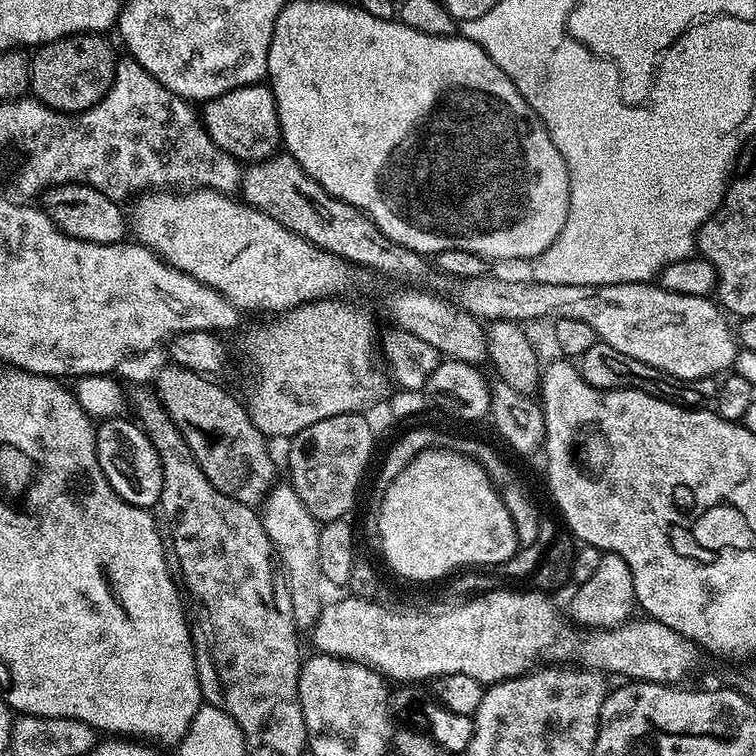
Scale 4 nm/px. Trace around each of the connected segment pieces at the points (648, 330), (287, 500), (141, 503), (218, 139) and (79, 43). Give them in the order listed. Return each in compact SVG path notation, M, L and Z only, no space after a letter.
M492 274L463 281L462 288L464 311L481 322L551 322L560 318L574 318L591 326L599 343L614 346L614 350L627 354L629 358L638 358L638 362L646 362L646 366L654 366L654 370L662 370L674 378L716 378L727 373L736 363L738 341L733 325L728 325L729 317L719 303L706 296L674 294L652 282L550 286L528 278L495 280Z
M273 483L269 488L258 515L270 538L272 548L276 551L278 567L286 582L286 590L290 590L290 606L294 610L296 623L308 626L319 617L320 609L326 603L325 579L322 566L318 566L318 534L321 525L310 514L310 510L306 510L302 498L298 498L291 483L283 483Z
M128 418L99 421L96 428L96 453L98 454L98 462L102 466L102 474L106 474L110 486L122 499L134 506L149 510L155 509L159 505L162 494L162 462L150 442L150 438L139 423L132 421L131 424Z
M267 83L247 84L216 96L203 105L202 119L212 141L238 161L268 160L277 155L281 147L282 137L276 99Z
M77 34L63 36L62 39L49 44L41 44L30 56L32 65L31 95L48 108L53 108L55 112L84 112L88 108L94 107L110 90L112 79L116 73L117 53L112 53L111 46L104 39L105 37L100 34Z

